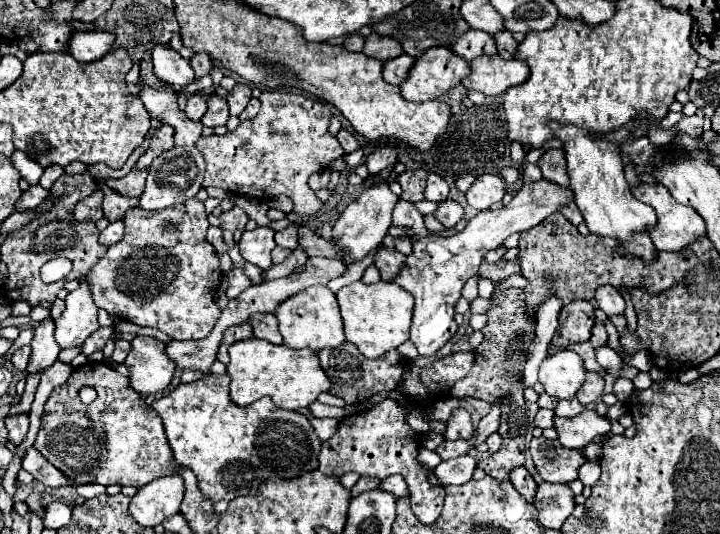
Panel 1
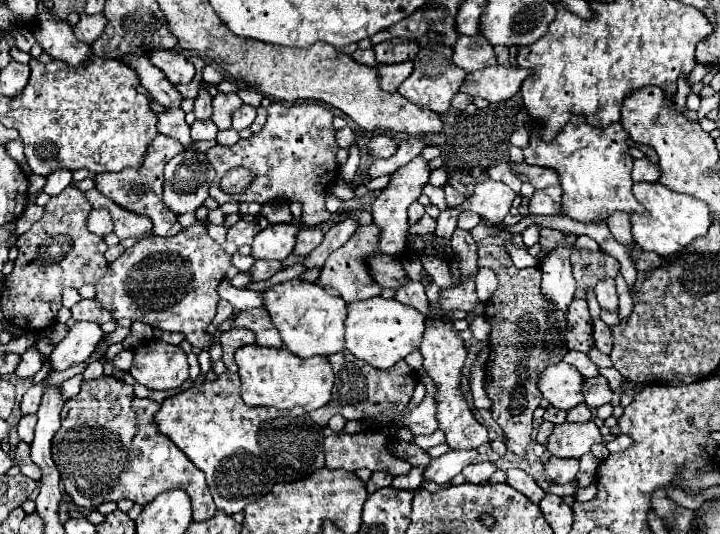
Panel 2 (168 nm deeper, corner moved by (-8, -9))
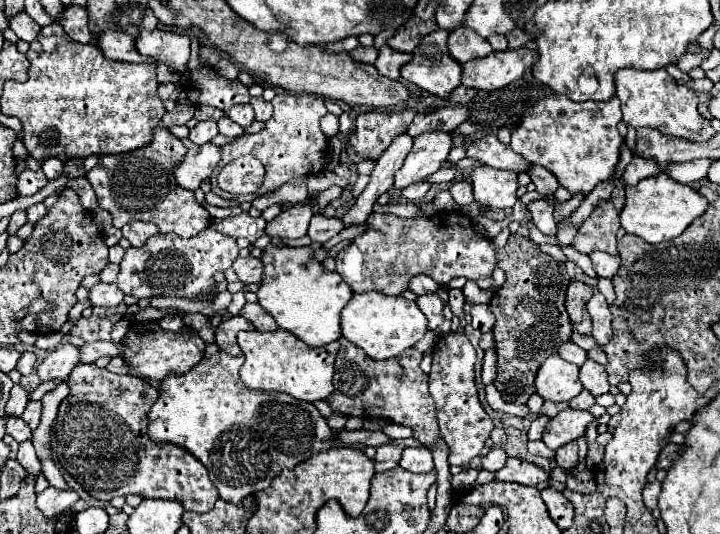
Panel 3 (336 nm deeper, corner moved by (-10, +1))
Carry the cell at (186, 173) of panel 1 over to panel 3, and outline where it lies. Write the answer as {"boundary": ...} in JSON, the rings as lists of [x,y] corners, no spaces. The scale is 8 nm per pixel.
{"boundary":[[[186,143],[186,155],[180,159],[180,163],[174,167],[174,177],[176,185],[188,191],[200,189],[202,181],[206,181],[220,161],[220,149],[212,143],[204,145],[190,145]]]}

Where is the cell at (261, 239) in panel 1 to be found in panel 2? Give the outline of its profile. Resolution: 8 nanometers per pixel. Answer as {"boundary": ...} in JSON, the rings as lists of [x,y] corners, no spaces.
{"boundary":[[[278,223],[262,229],[252,243],[254,259],[278,259],[284,261],[296,243],[296,233],[300,231],[298,223]]]}

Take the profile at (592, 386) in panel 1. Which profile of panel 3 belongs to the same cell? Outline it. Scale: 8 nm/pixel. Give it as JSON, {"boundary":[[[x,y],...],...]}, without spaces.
{"boundary":[[[588,359],[586,365],[580,367],[580,381],[584,385],[584,389],[588,389],[594,397],[604,395],[610,391],[610,383],[608,383],[608,373],[602,365],[598,365],[596,361]]]}

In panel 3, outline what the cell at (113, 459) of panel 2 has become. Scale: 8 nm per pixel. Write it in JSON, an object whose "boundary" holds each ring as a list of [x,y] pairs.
{"boundary":[[[76,365],[68,377],[70,395],[62,401],[56,419],[56,455],[60,465],[84,487],[84,491],[108,503],[114,495],[140,495],[140,497],[162,497],[188,503],[188,511],[206,513],[218,501],[218,491],[214,489],[206,467],[186,449],[174,443],[156,443],[148,437],[148,411],[158,401],[160,393],[142,377],[136,375],[116,375],[108,369],[98,369],[94,365]]]}

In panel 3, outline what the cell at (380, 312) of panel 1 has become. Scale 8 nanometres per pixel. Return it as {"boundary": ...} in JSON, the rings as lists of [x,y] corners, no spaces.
{"boundary":[[[366,291],[360,295],[354,293],[348,305],[342,309],[342,335],[356,347],[364,349],[372,359],[390,359],[400,355],[404,349],[420,341],[426,331],[426,315],[420,313],[414,301],[404,297],[390,297],[378,291]]]}

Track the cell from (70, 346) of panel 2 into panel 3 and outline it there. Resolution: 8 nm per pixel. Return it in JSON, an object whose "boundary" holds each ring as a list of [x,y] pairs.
{"boundary":[[[72,343],[58,345],[38,365],[38,377],[40,377],[40,381],[48,381],[48,379],[56,379],[56,377],[66,379],[70,375],[70,371],[80,363],[80,353],[82,353],[82,349],[76,347],[76,345],[72,345]]]}

